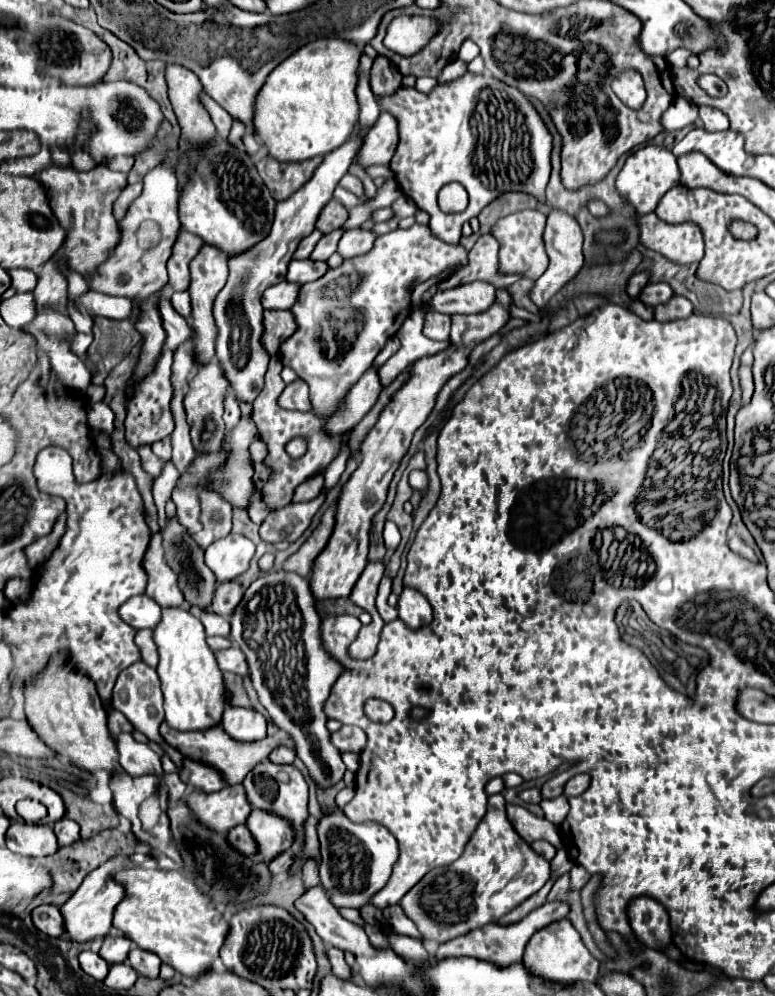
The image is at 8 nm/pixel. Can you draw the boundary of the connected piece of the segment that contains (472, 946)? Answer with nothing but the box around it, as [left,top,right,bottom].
[437,900,569,966]

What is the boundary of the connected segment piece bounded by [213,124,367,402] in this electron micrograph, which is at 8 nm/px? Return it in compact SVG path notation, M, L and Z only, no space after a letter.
M355 124L349 140L341 144L337 150L323 156L323 162L315 170L315 176L299 192L295 192L295 196L281 200L277 204L269 236L263 238L259 244L251 246L247 252L239 252L239 256L229 256L227 260L229 278L213 304L213 316L219 330L215 344L217 344L217 358L223 364L223 372L231 382L231 388L235 390L239 402L253 402L259 396L263 388L263 376L269 366L269 354L261 346L261 334L263 334L261 294L269 286L285 280L287 264L291 262L295 248L315 228L321 210L333 198L333 190L337 188L339 180L347 174L347 168L351 166L355 154L359 152L365 134L367 132L363 132L363 128Z

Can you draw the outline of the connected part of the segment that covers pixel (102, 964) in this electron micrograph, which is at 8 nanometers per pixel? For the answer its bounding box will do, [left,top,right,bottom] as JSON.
[79,950,109,980]

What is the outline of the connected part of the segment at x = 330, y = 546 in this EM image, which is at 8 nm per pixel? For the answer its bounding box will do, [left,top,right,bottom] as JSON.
[311,288,511,600]

